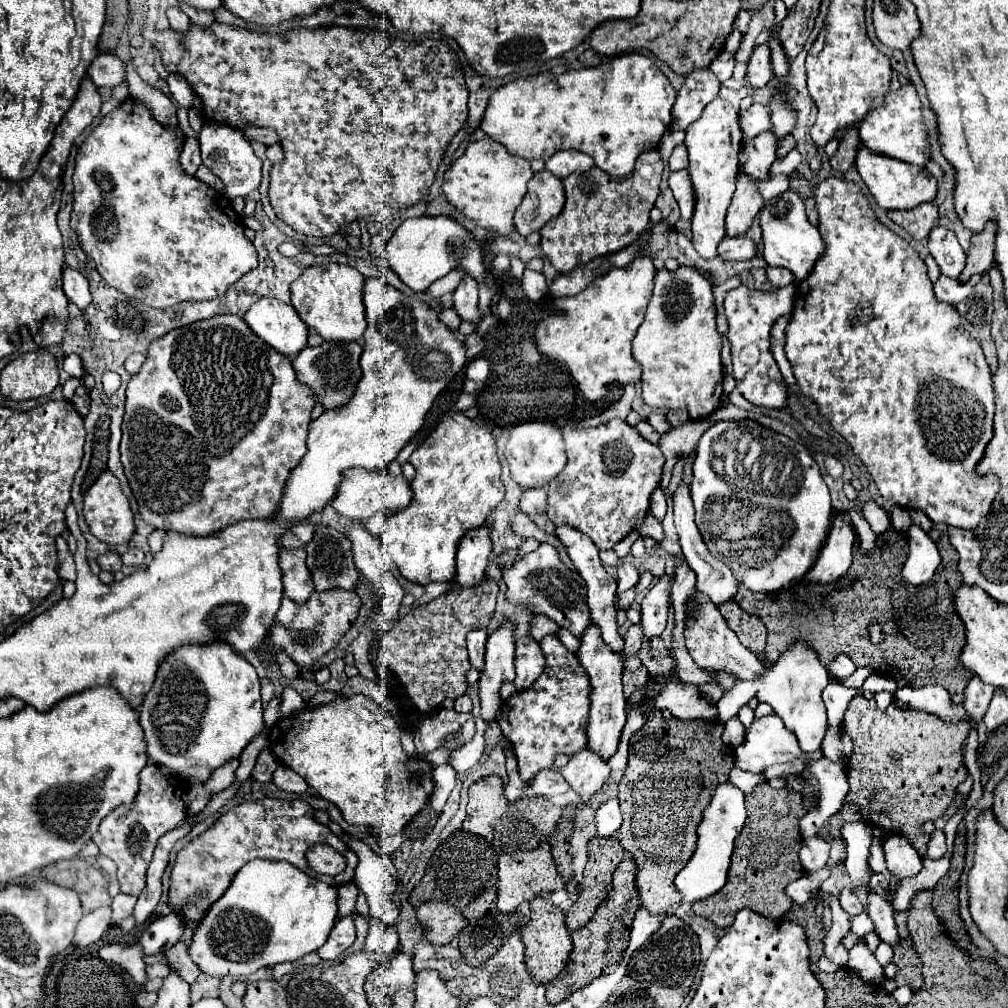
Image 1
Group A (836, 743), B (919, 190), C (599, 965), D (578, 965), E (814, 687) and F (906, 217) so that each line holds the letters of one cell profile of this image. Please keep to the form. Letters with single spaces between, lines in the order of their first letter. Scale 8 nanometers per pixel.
A
B
C D
E
F

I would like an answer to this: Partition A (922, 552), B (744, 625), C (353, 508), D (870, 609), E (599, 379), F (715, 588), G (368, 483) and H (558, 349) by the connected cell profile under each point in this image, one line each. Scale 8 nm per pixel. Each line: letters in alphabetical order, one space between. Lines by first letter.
A
B
C G
D
E H
F

